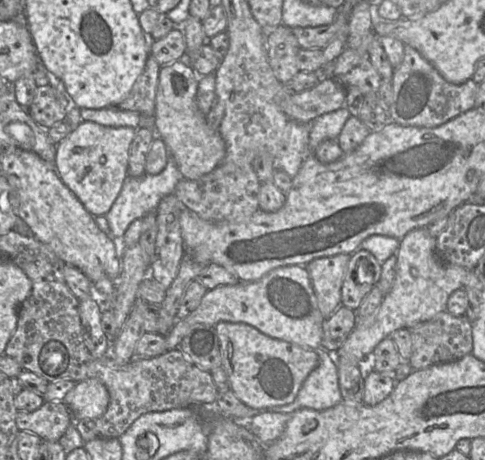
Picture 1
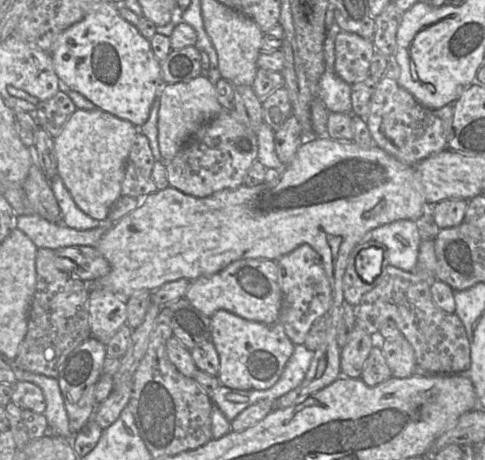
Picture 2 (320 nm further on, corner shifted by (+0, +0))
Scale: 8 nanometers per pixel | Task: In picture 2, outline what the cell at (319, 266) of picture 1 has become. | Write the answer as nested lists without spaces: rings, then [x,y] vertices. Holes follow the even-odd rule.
[[[308,244],[298,246],[276,261],[280,270],[282,303],[278,322],[294,345],[302,345],[314,321],[327,314],[331,287],[320,255]]]

